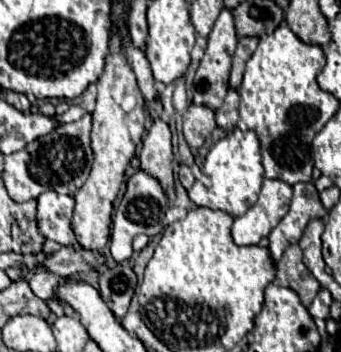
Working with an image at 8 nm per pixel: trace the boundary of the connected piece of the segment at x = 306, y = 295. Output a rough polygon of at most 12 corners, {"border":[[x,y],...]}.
{"border":[[291,244],[277,262],[273,284],[291,288],[303,306],[319,292],[305,268],[299,244]]}

